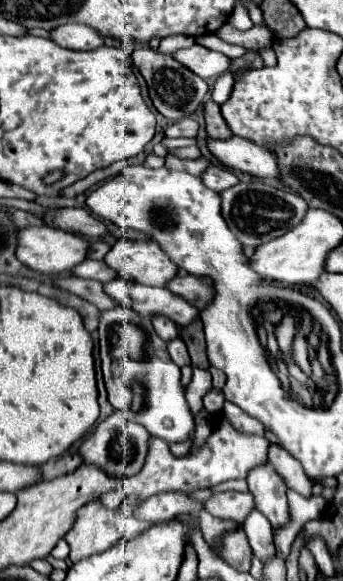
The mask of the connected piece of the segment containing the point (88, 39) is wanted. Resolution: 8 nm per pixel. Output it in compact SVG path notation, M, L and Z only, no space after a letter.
M67 24L59 26L51 32L51 38L59 42L59 46L69 50L95 50L103 46L103 36L85 24Z

